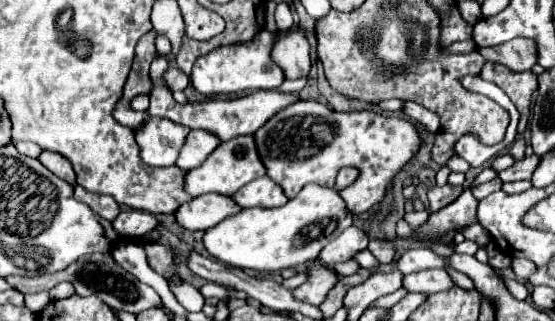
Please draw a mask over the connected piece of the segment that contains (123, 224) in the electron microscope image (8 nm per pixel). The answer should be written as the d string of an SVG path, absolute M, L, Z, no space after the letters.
M123 209L117 219L113 221L113 229L119 231L123 237L141 237L147 235L157 225L157 217L151 213L143 213L137 209Z

